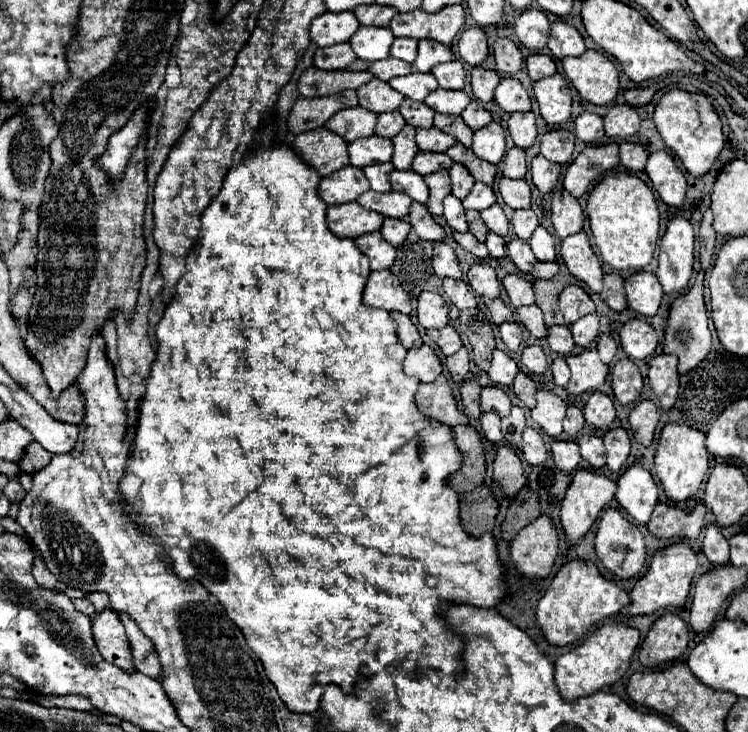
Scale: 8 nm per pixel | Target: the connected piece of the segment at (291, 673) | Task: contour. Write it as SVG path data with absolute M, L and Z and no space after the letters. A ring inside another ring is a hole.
M263 132L257 136L257 148L229 170L215 202L201 216L195 256L189 258L187 272L179 280L177 292L157 326L157 360L139 406L133 452L125 470L133 478L123 478L125 500L137 510L137 522L167 548L175 562L175 572L183 580L195 578L217 596L227 616L241 628L249 648L261 660L265 676L277 688L283 704L299 714L319 712L319 700L327 686L339 686L345 694L353 694L361 678L371 676L375 680L373 674L381 670L398 671L401 676L395 680L415 680L413 676L421 668L451 672L461 678L465 672L461 660L465 638L443 620L443 608L447 608L447 602L487 610L497 608L509 590L503 580L505 568L499 560L495 536L485 532L475 538L463 532L459 494L447 486L449 476L463 462L451 426L425 418L417 410L415 392L419 380L405 376L401 366L407 348L399 342L389 312L363 306L363 288L371 274L367 256L355 248L351 238L337 238L327 228L327 204L317 194L319 180L321 176L315 176L307 164L299 164L299 156L287 144L269 142ZM151 516L153 520L155 516L161 518L161 536L153 526L149 532Z

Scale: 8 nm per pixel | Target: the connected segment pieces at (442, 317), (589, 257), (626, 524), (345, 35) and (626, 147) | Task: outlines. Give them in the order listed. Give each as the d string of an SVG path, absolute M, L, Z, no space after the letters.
M421 292L417 306L417 320L423 328L443 328L447 324L447 304L435 292Z
M583 230L573 236L567 236L561 242L561 256L563 256L563 262L567 264L569 272L575 278L585 282L593 292L601 292L601 288L603 288L601 262L595 256L595 252L591 250L589 236Z
M607 508L599 520L595 550L601 564L617 578L637 576L645 564L643 534L613 508Z
M325 12L311 22L311 40L317 46L349 42L357 28L359 20L353 12Z
M621 142L619 144L619 158L621 158L621 164L631 172L643 172L645 170L647 152L641 144Z

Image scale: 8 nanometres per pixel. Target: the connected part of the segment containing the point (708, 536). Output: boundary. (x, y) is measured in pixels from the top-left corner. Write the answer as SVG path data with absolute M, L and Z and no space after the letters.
M709 524L709 526L707 526L701 552L703 552L703 554L709 558L709 562L713 562L715 566L729 564L729 542L727 542L727 538L717 530L715 524Z

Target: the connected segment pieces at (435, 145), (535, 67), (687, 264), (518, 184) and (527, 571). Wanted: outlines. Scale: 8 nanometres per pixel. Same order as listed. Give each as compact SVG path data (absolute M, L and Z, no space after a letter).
M435 126L427 130L417 130L415 142L423 152L447 152L455 144L453 136L437 130Z
M531 54L527 58L527 70L529 70L531 80L547 78L547 76L551 76L551 74L557 72L555 62L551 60L551 56L545 56L545 54Z
M675 216L669 220L661 238L657 278L667 294L687 288L693 272L695 232L689 220Z
M501 178L499 182L499 194L503 202L517 210L517 208L527 208L531 204L531 192L529 184L525 180L511 180L511 178Z
M541 514L511 540L511 560L529 580L545 578L557 558L559 532L551 516Z

